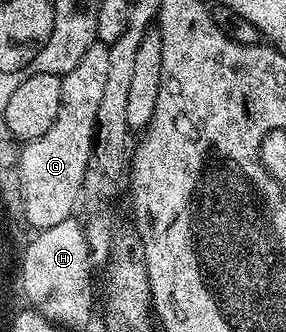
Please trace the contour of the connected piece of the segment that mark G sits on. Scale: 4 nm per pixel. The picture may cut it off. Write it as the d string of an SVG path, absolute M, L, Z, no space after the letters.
M97 41L91 49L62 76L62 101L58 117L50 125L49 135L32 144L24 153L23 174L25 199L32 223L54 226L73 218L80 201L82 177L92 156L92 139L96 136L96 118L102 92L106 89L106 76L110 70L110 53L105 44Z

